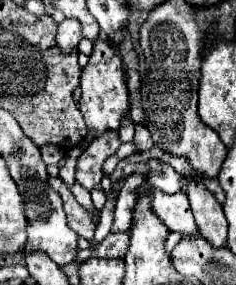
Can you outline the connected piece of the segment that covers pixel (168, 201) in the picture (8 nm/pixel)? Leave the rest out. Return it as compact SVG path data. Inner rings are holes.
M143 182L135 196L143 198L149 196L151 198L151 212L169 228L181 234L195 234L197 226L189 208L189 200L185 192L175 192L175 194L165 194L157 188L153 188L151 184Z

